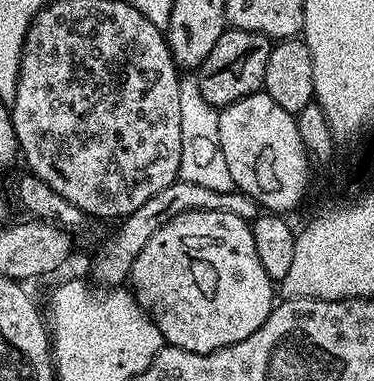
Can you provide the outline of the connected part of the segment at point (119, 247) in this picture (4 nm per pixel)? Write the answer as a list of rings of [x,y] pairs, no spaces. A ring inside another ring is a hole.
[[[177,179],[170,183],[170,187],[162,187],[158,195],[146,199],[138,211],[127,214],[124,221],[117,227],[112,235],[112,239],[105,243],[100,250],[92,257],[92,277],[93,282],[101,281],[104,287],[120,287],[129,280],[134,259],[146,247],[150,235],[158,231],[166,223],[170,223],[178,215],[189,213],[190,211],[226,211],[238,215],[238,219],[246,222],[253,222],[260,216],[262,210],[257,205],[253,197],[248,197],[239,191],[222,193],[220,191],[210,191],[210,187],[201,187],[198,183],[186,183],[183,179]]]

